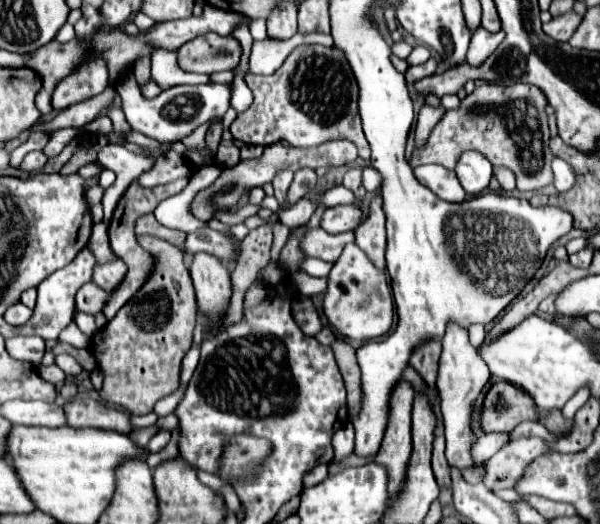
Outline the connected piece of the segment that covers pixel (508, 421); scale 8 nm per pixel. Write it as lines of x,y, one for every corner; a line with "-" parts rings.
497,378
491,382
485,394
479,426
483,432
511,432
523,420
541,422
547,426
547,420
561,418
559,414
559,410
553,410
547,414
547,418
539,418
539,406
535,406
527,392

